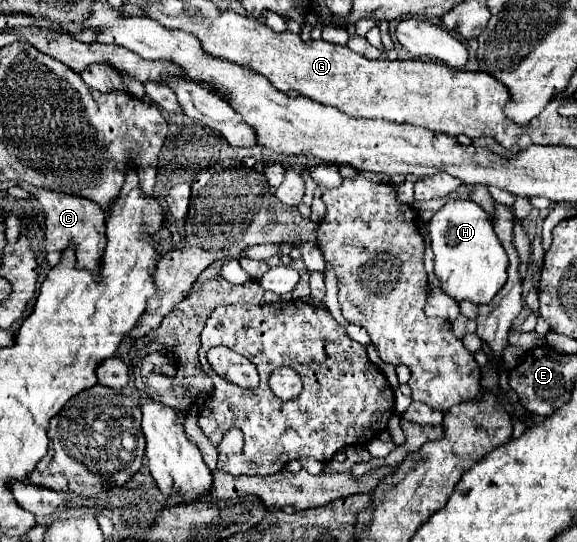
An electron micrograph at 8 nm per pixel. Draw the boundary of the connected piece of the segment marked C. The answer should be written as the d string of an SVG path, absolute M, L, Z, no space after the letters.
M34 185L30 189L32 189L30 193L38 199L38 203L46 213L46 251L64 251L74 241L78 267L86 267L98 273L98 263L100 263L98 259L102 259L102 249L106 245L106 235L104 235L106 215L100 209L100 205L84 197L56 193L50 189L38 189Z

